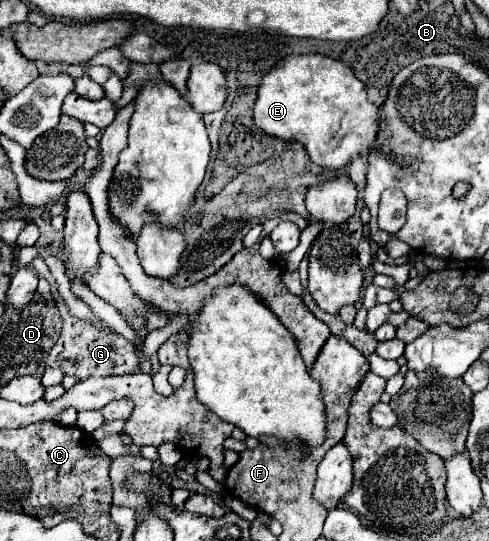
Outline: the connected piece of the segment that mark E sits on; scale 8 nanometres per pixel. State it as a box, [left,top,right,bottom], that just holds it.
[253,55,379,171]

